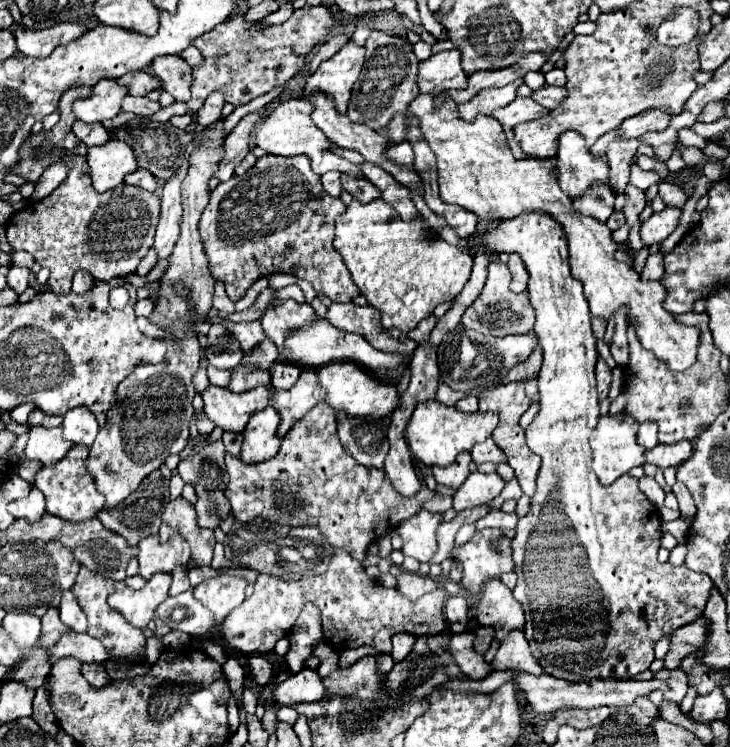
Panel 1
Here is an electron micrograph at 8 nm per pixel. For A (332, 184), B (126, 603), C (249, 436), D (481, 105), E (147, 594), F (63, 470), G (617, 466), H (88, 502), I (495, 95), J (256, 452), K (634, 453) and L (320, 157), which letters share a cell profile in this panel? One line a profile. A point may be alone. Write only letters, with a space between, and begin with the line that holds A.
A
B E
C J
D I
F H
G K
L

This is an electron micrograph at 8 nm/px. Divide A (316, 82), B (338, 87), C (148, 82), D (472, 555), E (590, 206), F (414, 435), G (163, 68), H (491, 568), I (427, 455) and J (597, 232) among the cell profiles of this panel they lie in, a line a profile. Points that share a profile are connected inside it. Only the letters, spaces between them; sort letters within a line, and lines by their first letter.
A B
C
D H
E
F I
G
J

